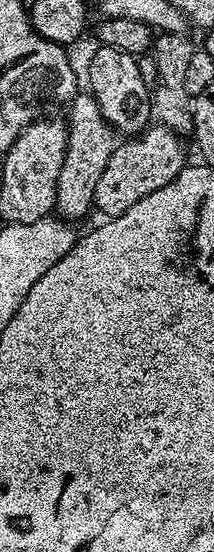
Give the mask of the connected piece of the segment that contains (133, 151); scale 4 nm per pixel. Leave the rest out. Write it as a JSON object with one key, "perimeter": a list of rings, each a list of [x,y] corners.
{"perimeter":[[[161,125],[147,126],[145,131],[119,142],[112,157],[108,157],[108,165],[104,165],[104,173],[100,173],[94,207],[102,210],[106,217],[122,215],[132,209],[136,201],[144,201],[148,193],[164,189],[164,185],[168,185],[187,166],[186,147],[182,143],[185,142],[176,132]]]}

